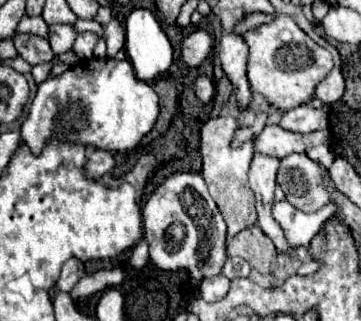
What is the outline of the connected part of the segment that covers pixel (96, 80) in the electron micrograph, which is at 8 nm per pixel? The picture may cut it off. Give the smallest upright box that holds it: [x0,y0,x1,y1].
[22,57,160,155]

